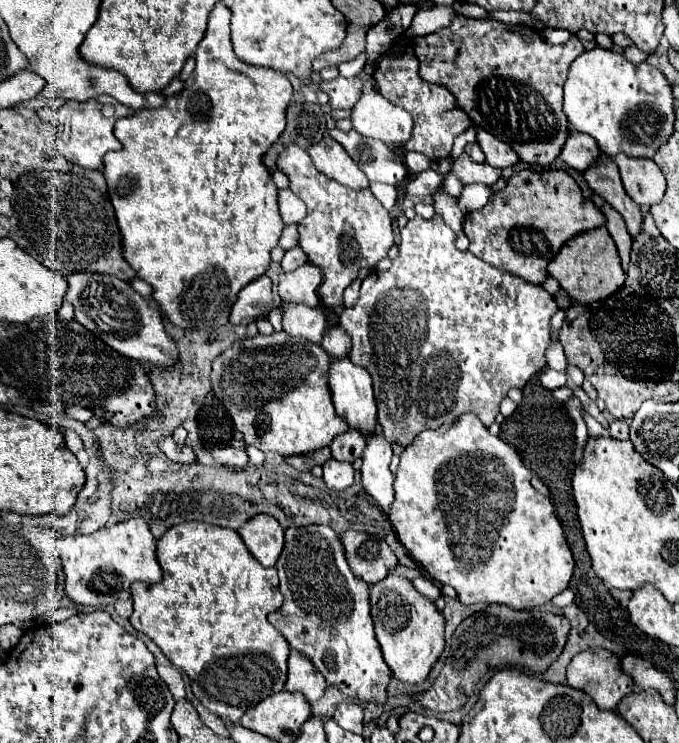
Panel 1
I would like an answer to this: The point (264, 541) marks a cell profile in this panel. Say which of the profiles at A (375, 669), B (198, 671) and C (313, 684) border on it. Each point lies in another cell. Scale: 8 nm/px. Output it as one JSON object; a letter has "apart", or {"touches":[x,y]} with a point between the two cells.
{"A":{"touches":[282,548]},"B":{"touches":[251,553]},"C":"apart"}

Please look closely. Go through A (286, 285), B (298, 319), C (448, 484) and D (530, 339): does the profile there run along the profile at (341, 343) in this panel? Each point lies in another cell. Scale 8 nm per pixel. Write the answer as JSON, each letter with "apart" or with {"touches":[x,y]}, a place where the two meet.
{"A":"apart","B":{"touches":[323,334]},"C":"apart","D":{"touches":[349,336]}}

